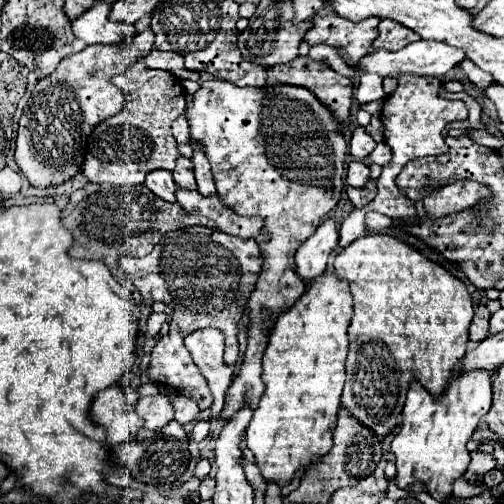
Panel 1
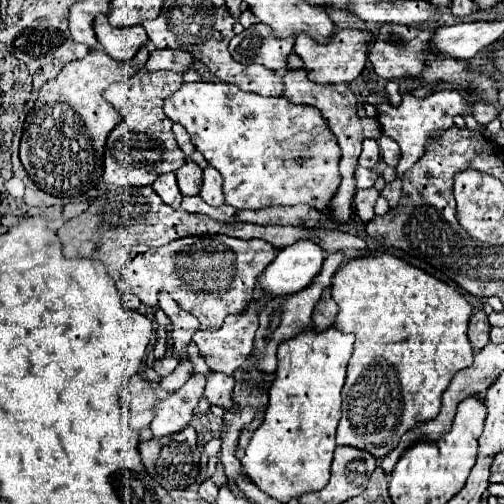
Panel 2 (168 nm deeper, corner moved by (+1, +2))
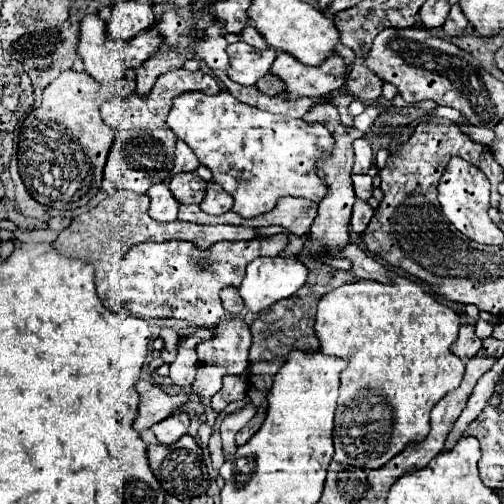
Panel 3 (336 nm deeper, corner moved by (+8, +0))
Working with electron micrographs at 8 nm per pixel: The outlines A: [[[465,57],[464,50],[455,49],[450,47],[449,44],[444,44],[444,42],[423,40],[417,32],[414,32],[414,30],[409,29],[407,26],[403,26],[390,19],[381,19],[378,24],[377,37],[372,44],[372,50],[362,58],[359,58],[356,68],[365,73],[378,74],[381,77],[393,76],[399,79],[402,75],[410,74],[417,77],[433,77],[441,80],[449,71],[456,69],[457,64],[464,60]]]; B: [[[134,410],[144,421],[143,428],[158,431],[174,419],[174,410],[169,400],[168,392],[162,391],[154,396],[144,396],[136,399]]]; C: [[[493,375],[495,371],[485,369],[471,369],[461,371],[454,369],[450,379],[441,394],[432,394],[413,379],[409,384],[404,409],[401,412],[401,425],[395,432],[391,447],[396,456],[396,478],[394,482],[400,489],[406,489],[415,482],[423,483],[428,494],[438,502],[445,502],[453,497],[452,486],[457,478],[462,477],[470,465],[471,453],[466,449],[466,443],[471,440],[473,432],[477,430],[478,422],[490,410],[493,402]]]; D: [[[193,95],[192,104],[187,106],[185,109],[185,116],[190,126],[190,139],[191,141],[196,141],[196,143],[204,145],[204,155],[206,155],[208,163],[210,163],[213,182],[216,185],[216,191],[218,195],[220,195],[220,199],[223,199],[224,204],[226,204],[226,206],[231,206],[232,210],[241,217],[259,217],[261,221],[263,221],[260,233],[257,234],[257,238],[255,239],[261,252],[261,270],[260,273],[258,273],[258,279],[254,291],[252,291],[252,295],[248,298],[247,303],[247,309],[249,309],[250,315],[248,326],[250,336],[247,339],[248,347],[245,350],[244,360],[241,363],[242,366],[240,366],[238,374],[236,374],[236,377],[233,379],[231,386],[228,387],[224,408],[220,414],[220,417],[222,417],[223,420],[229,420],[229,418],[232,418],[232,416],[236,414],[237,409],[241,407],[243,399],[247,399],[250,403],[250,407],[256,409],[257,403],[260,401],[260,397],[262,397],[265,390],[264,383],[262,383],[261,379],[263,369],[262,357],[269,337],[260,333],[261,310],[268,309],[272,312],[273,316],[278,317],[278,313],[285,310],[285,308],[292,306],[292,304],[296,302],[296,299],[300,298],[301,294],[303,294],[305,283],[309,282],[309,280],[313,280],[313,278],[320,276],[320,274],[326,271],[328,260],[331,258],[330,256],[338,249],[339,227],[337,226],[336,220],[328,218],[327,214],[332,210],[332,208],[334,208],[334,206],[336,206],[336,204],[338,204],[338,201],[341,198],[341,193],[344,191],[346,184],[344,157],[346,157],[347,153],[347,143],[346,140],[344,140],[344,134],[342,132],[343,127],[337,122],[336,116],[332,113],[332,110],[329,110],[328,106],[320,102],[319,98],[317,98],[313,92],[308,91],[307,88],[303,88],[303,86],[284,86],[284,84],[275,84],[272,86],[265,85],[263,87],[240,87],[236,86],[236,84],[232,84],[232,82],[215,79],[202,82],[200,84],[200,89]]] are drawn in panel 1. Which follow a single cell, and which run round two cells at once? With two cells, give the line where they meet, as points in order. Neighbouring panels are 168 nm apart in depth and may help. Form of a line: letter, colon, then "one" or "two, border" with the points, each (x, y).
A: two, border (421, 39), (412, 41), (394, 51), (382, 48), (372, 50)
B: one
C: one
D: two, border (326, 216), (294, 252), (295, 272), (305, 282)

